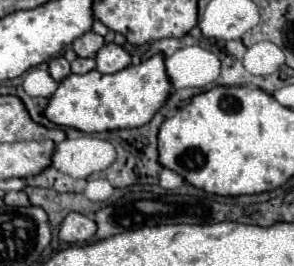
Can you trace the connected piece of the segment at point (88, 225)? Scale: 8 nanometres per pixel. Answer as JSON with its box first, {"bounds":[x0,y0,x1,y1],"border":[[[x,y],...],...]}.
{"bounds":[60,213,96,243],"border":[[[68,213],[68,217],[60,225],[60,241],[66,243],[82,243],[88,241],[96,233],[96,223],[82,213]]]}

